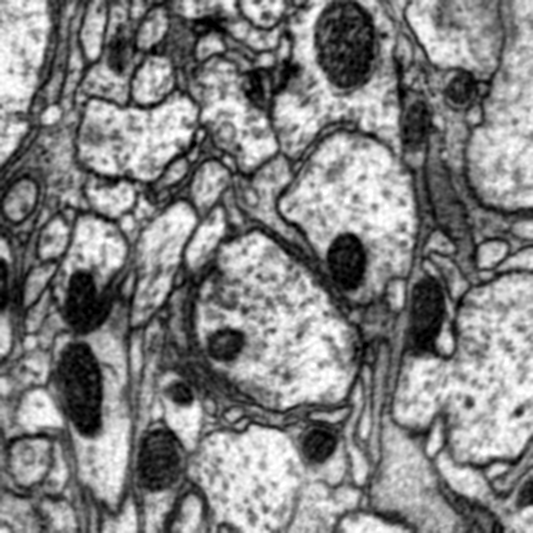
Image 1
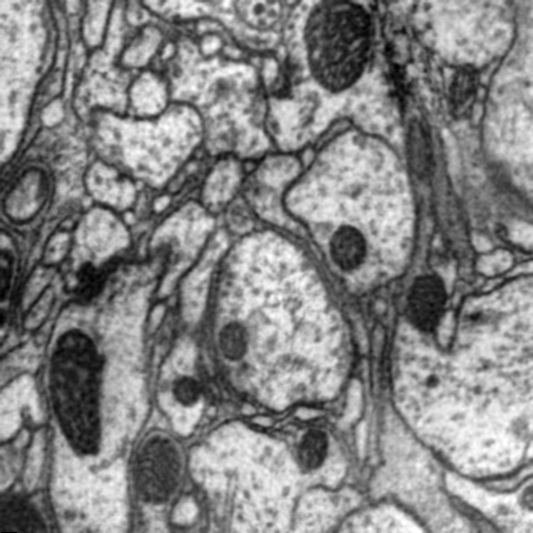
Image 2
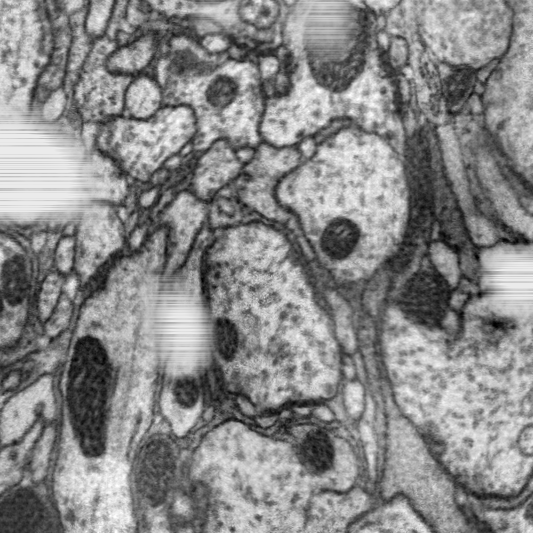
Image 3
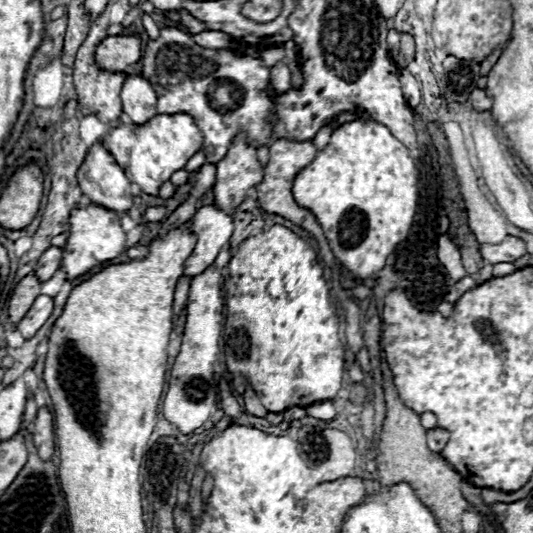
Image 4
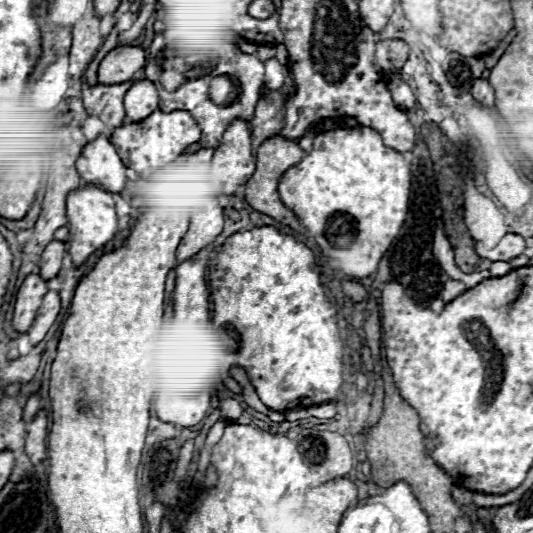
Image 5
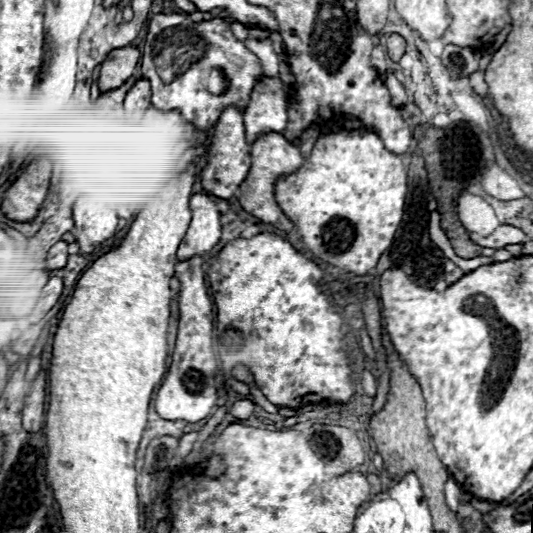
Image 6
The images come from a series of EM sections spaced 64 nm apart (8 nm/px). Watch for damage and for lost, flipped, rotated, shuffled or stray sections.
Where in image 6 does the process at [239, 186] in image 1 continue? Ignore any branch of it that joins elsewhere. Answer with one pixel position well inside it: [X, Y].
[274, 156]

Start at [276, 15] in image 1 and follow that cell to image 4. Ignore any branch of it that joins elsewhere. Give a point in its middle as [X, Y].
[263, 8]

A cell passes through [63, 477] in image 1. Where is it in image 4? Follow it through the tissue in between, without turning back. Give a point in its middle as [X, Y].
[43, 437]

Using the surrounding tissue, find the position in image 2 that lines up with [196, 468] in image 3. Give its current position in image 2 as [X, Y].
[199, 466]

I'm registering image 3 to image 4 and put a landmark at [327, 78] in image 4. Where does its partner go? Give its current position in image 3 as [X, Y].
[313, 85]

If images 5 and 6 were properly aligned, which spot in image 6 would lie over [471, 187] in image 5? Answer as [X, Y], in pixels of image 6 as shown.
[461, 185]

